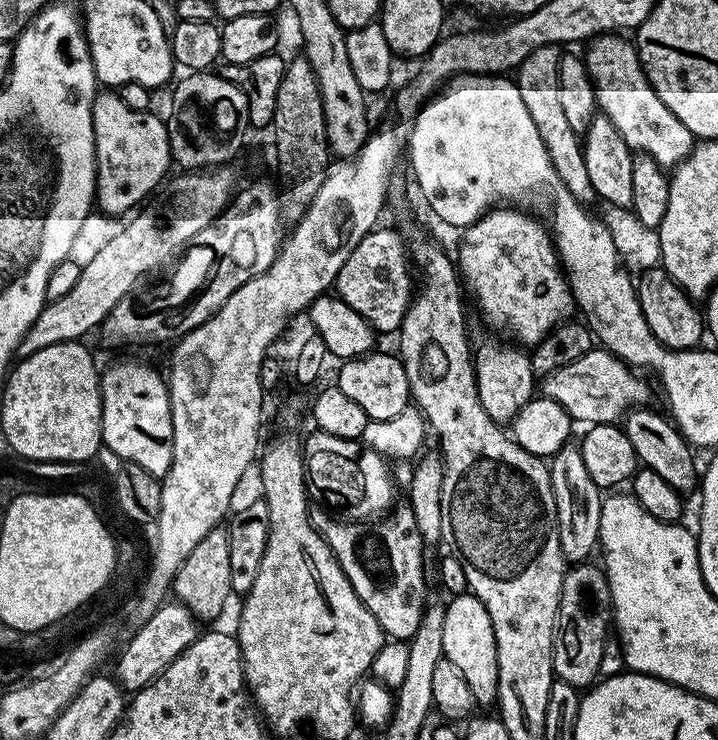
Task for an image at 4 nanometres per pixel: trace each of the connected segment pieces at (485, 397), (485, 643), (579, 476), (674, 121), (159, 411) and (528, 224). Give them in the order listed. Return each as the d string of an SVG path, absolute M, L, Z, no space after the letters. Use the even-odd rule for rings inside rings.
M500 338L492 339L496 340L484 340L480 345L475 345L476 385L482 410L486 410L486 414L490 414L490 418L494 418L496 424L504 426L520 413L522 406L534 399L532 387L535 384L537 387L538 377L532 373L531 355L523 347Z
M456 594L449 600L452 601L447 601L442 626L443 659L454 662L454 666L462 670L462 678L466 678L470 685L470 694L474 694L477 705L495 705L498 694L498 654L490 614L486 614L486 606L482 606L482 602L471 594Z
M565 446L551 457L552 489L556 499L556 525L558 542L569 565L583 564L592 551L597 551L600 543L600 506L602 490L590 478L586 471L586 462L582 462L579 447Z
M605 34L595 37L587 45L588 52L583 53L588 74L596 87L597 109L610 122L614 122L614 130L622 134L626 146L633 153L645 152L654 162L658 162L665 170L675 169L677 164L690 155L694 147L694 137L674 114L658 98L654 86L646 78L636 45L631 39L623 40L620 34Z
M120 360L108 369L103 369L100 397L100 435L103 447L114 450L121 461L142 466L142 470L150 470L150 474L161 478L167 474L174 454L174 426L165 377L161 373L159 376L150 365L140 360Z
M501 206L480 216L470 227L463 229L461 236L464 237L460 240L460 249L454 252L454 260L463 287L470 293L471 299L472 296L476 299L476 308L481 318L496 331L493 333L515 338L524 346L535 346L557 324L565 323L571 317L568 315L574 312L574 301L568 277L561 265L560 255L556 253L551 231L535 215L515 206Z

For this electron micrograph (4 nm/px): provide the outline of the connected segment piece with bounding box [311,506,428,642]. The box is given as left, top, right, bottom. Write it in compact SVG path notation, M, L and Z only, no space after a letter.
M393 507L375 522L349 522L333 518L327 511L311 513L312 524L336 555L350 586L378 618L380 629L393 641L407 642L418 630L424 617L428 584L424 581L426 545L414 520L411 508Z

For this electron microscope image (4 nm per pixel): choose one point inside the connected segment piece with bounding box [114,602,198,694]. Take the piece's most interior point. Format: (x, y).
(171, 630)

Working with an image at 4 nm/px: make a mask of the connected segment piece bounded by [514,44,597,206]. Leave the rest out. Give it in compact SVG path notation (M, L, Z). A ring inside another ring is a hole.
M547 44L530 58L520 63L515 69L514 83L522 94L522 102L530 114L534 126L538 126L538 135L542 137L542 146L546 146L546 154L550 154L550 162L554 162L554 170L558 170L558 178L562 178L562 186L574 194L580 204L591 205L591 200L597 199L594 185L590 183L590 174L586 170L584 145L581 137L574 130L570 130L570 122L561 105L560 92L558 91L558 66L560 65L561 49L554 44Z

